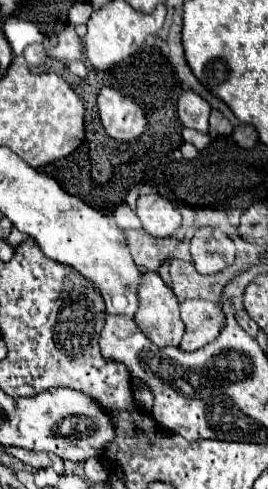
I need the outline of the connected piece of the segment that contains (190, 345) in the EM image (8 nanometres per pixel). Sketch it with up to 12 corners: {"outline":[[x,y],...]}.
{"outline":[[182,301],[182,351],[200,349],[220,333],[222,307]]}

